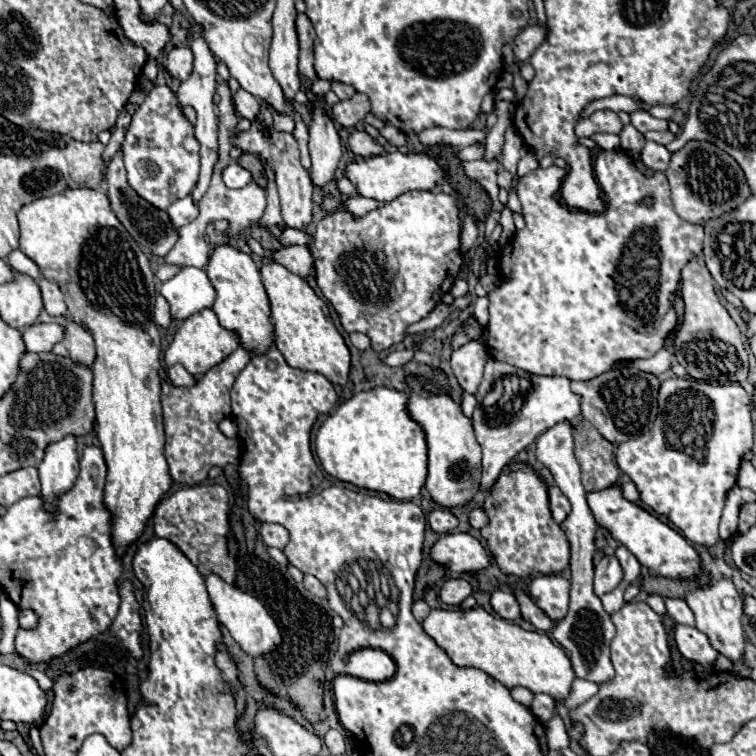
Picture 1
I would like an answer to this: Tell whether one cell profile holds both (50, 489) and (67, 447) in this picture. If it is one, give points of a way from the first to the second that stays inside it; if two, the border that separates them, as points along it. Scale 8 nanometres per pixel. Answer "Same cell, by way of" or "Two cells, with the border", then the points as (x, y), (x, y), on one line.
Same cell, by way of (48, 472)

